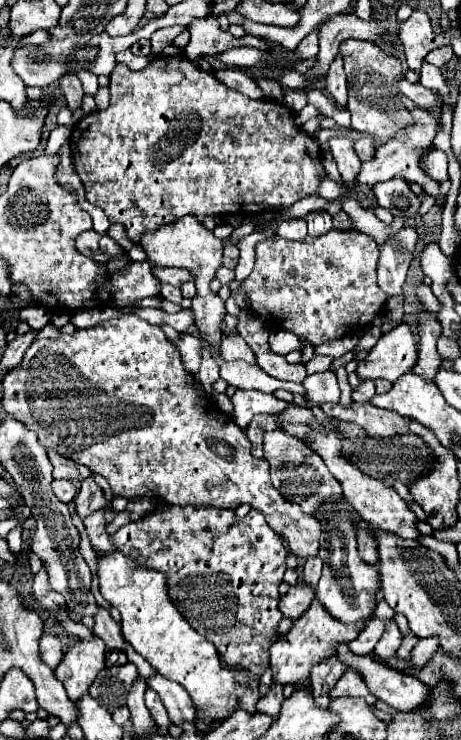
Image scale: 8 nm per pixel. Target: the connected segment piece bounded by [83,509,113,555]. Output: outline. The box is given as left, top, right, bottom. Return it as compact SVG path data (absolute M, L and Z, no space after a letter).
M101 509L97 513L91 513L89 517L85 517L85 531L87 531L87 537L95 549L97 555L105 555L105 553L111 553L113 551L113 545L109 545L109 535L105 531L105 511L107 509Z

